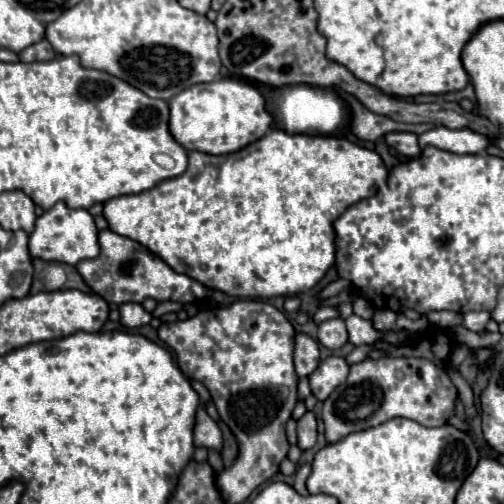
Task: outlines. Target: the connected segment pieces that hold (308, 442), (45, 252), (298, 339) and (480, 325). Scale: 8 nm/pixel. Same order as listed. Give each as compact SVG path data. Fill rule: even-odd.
M310 410L298 420L298 446L308 450L316 444L316 414Z
M58 202L54 208L46 210L38 220L36 228L30 234L30 256L46 262L62 262L62 264L78 264L84 258L96 258L98 248L98 228L94 226L92 214L88 210L72 210L66 204Z
M296 334L294 336L294 342L296 342L296 360L294 360L294 366L296 366L296 374L302 378L302 376L310 376L312 370L316 370L318 366L318 360L320 360L320 352L318 352L318 342L314 338L310 338L308 334Z
M472 312L472 314L464 314L464 328L472 330L472 332L482 332L488 320L490 320L490 312Z

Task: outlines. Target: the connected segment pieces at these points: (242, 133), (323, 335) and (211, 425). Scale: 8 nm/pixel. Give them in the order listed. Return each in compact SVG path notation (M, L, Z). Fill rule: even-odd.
M222 78L208 84L194 84L170 102L168 128L174 140L186 150L198 150L206 154L230 154L256 142L266 134L272 124L272 116L266 110L262 94L244 80Z
M332 318L326 320L318 326L318 340L326 346L326 348L340 348L348 342L348 332L344 326L344 320L340 318Z
M204 408L196 410L196 424L194 424L194 444L206 448L222 448L222 434L216 422L206 414Z

